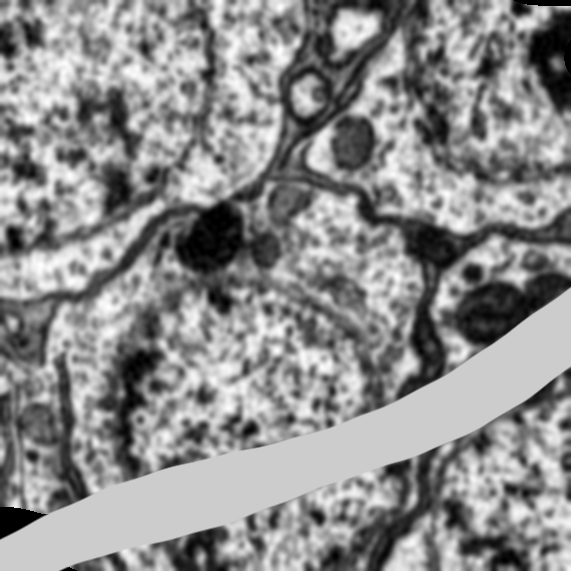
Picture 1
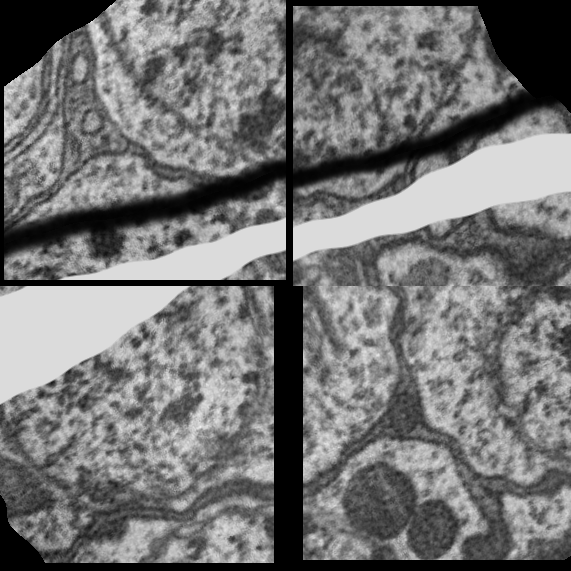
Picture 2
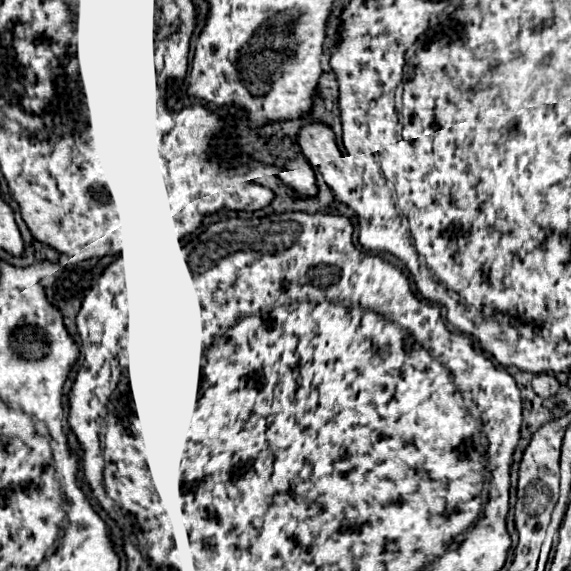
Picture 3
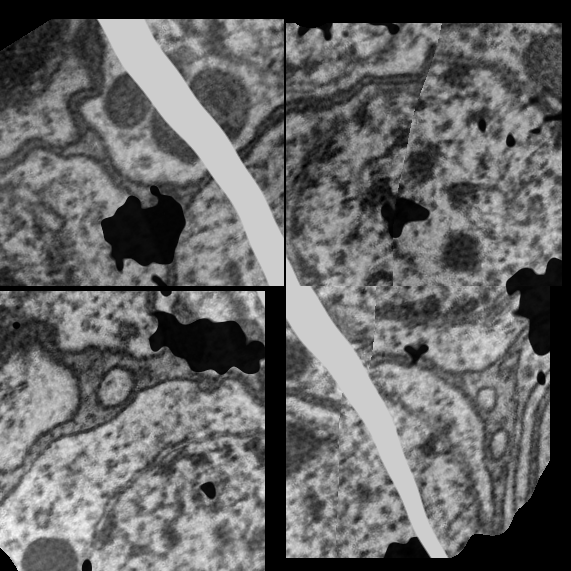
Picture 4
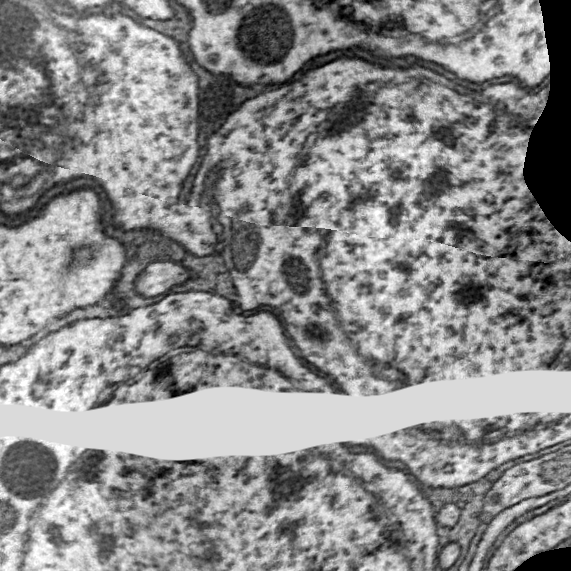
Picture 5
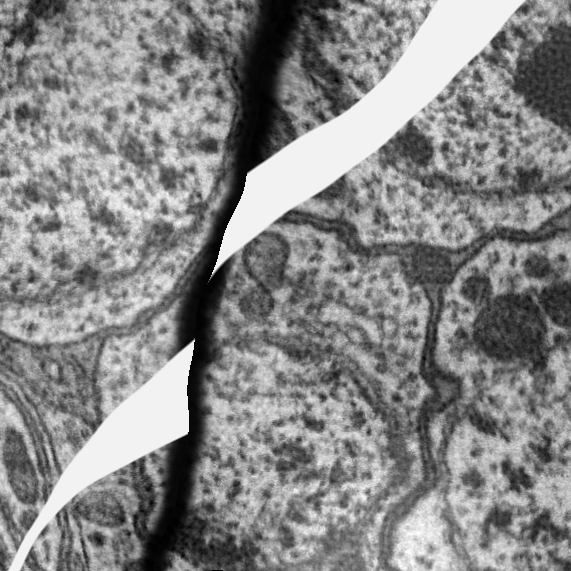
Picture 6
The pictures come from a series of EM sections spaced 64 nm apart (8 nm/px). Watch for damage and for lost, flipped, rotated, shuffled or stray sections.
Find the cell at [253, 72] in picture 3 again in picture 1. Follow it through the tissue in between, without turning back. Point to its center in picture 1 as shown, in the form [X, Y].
[353, 27]

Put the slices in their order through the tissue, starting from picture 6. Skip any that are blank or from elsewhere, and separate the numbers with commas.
6, 1, 2, 4, 5, 3

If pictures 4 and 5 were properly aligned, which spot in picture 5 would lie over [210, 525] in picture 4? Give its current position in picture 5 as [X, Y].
[185, 502]

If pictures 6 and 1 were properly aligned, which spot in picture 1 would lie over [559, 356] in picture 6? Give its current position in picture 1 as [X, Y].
[563, 400]

